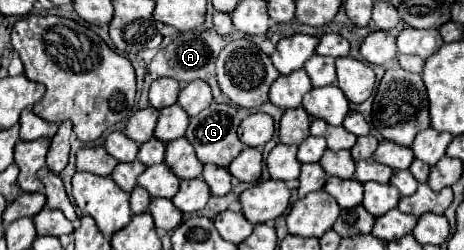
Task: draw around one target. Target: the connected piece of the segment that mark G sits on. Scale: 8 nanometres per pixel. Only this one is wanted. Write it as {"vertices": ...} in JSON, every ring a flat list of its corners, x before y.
{"vertices":[[213,102,211,106,207,106,203,112,199,112,197,116,193,116,189,120,189,128,185,138,193,144,197,158,207,164,217,164,227,168,231,164,231,160,235,160,239,156,239,152,245,148,241,144,241,140,237,138,237,126,239,126,239,116,237,116,237,106,233,104,217,104]]}

